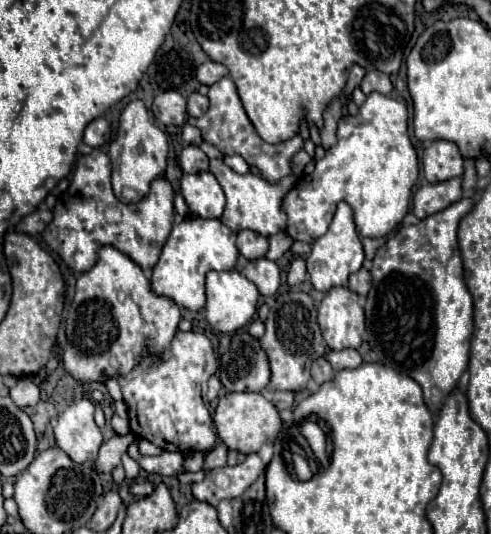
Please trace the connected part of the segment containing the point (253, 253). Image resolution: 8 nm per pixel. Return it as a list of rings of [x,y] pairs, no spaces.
[[[239,231],[237,249],[245,259],[261,259],[261,257],[265,257],[269,243],[267,243],[267,237],[257,235],[255,231]]]

